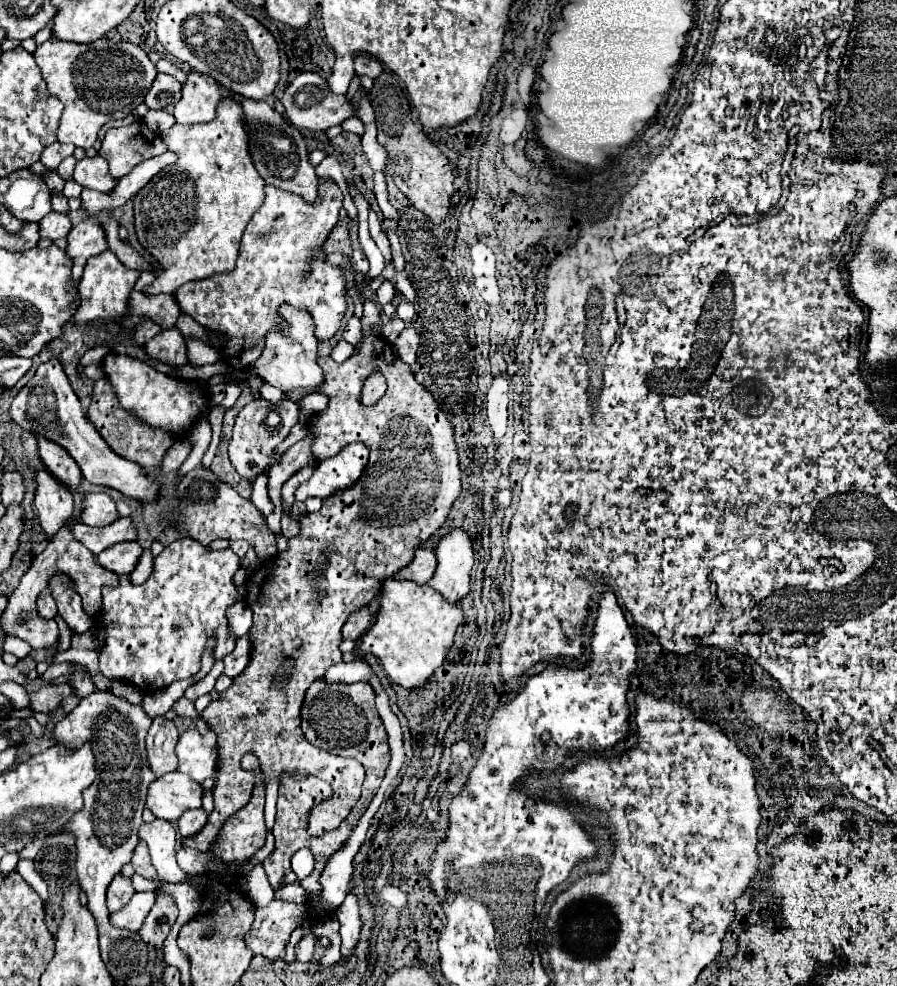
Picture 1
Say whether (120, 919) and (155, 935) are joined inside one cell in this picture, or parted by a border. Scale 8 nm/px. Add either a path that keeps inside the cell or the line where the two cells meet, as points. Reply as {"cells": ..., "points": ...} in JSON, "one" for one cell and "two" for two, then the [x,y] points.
{"cells":"two","points":[[137,933],[156,903],[157,892],[155,891]]}

